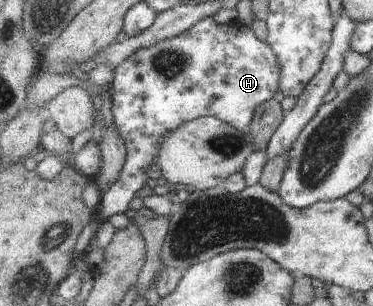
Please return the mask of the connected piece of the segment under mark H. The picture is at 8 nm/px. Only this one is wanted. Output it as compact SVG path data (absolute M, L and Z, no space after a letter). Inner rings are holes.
M214 16L199 21L184 33L176 37L156 42L151 46L136 50L124 63L114 69L113 79L113 115L117 128L126 140L129 156L122 172L120 181L102 194L101 210L96 211L93 223L87 225L83 235L76 243L76 255L82 260L85 254L93 247L96 233L102 222L118 213L130 214L130 203L148 185L150 168L157 163L160 150L165 139L186 123L203 118L216 116L241 130L249 130L258 107L267 101L273 100L281 89L283 67L279 55L268 41L261 41L251 26L240 22L220 24Z

